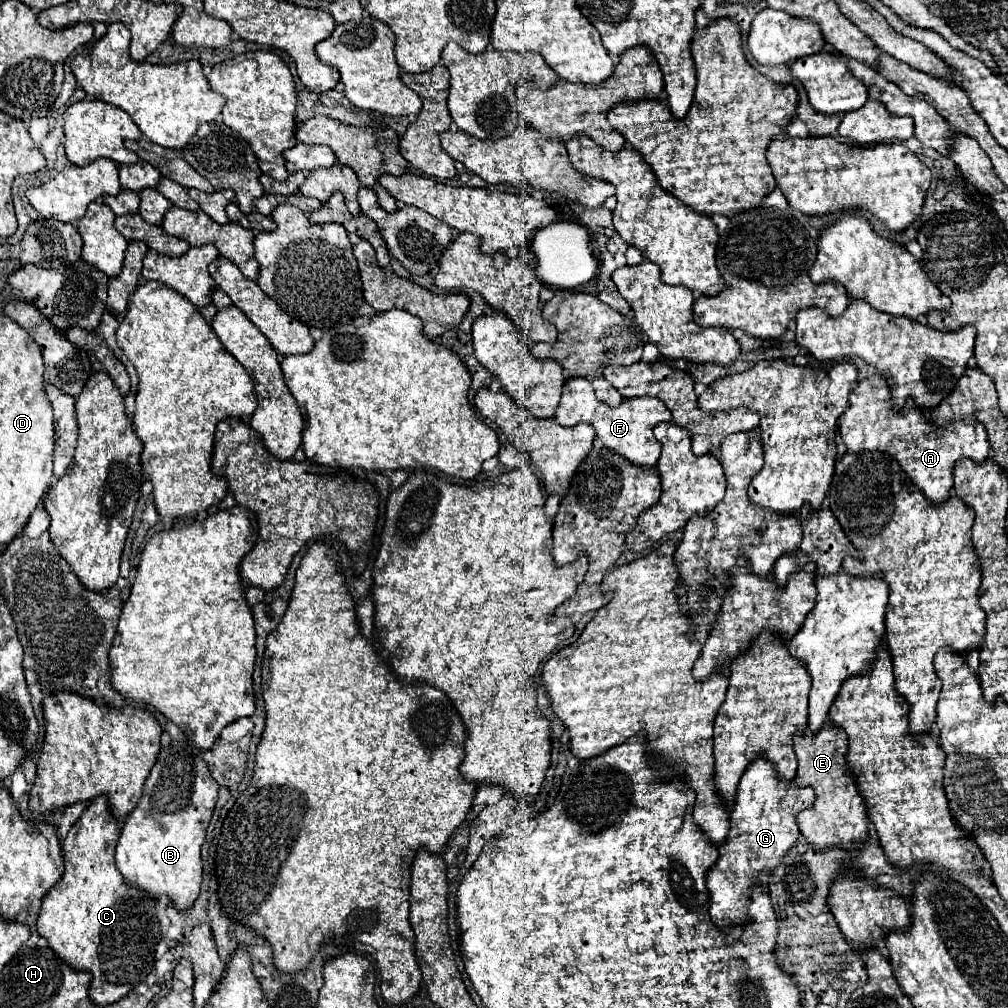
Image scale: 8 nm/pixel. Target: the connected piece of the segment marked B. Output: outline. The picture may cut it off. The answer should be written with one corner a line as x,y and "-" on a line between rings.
183,740
171,746
173,748
161,748
157,764
153,766
145,782
143,798
123,824
115,860
127,886
135,886
153,900
167,896
169,904
177,910
189,910
195,904
201,888
201,844
205,842
205,830
217,804
217,782
211,778
207,764
203,762
201,754
197,754
197,748
191,742

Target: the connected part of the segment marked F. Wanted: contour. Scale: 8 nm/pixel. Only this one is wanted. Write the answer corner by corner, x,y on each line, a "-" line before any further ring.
567,378
561,394
559,408
555,412
555,422
559,422
565,428
577,426
579,422
587,422
595,428
597,440
603,448
613,450
615,454
627,458
631,464
639,468
651,468
657,464
657,458
661,454
661,444
653,436
653,428
661,422
671,422
671,412
667,406
651,396
643,398
629,398
623,400
619,408
609,408
603,402
595,398
595,392
585,378

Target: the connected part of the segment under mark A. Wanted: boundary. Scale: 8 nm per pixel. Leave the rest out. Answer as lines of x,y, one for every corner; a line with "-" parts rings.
873,374
857,384
849,394
849,408
839,418
839,432
847,446
847,452
885,452
893,456
901,470
907,474
911,484
923,492
931,504
941,504
951,498
953,488
953,466
959,458
971,458
975,464
985,462
989,456
989,442
985,428
977,420
955,422
941,428
929,424
929,420
919,412
909,400
901,410
891,404
891,394
887,382

